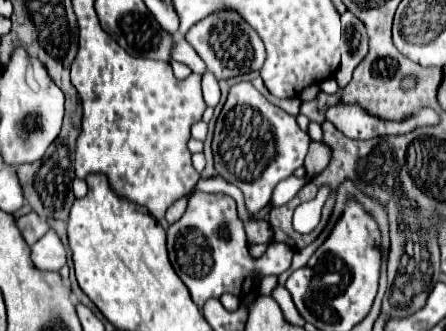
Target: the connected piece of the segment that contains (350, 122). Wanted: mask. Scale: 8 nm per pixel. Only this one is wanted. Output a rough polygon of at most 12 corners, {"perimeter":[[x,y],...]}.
{"perimeter":[[335,104],[327,120],[345,136],[365,140],[405,134],[419,118],[381,120],[357,104]]}

